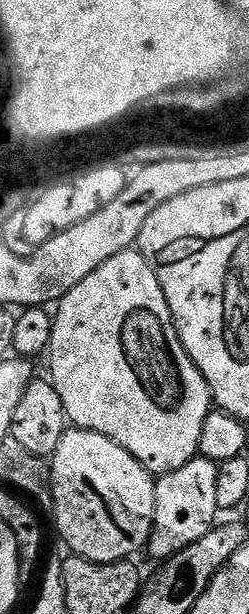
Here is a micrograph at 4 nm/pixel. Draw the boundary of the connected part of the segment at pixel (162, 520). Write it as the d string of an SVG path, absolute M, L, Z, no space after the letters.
M197 455L186 467L178 467L178 471L170 471L170 475L159 478L156 481L156 502L154 503L154 527L146 546L146 553L149 553L159 563L167 563L174 555L186 551L198 539L206 536L217 524L218 514L221 512L218 507L217 488L219 464L205 457Z

